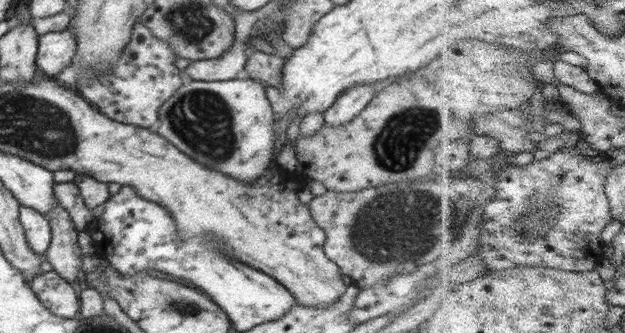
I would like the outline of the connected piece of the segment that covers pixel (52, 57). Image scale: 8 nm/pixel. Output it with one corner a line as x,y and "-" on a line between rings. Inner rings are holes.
72,29
44,33
38,37
36,67
54,77
68,63
76,50
76,37

